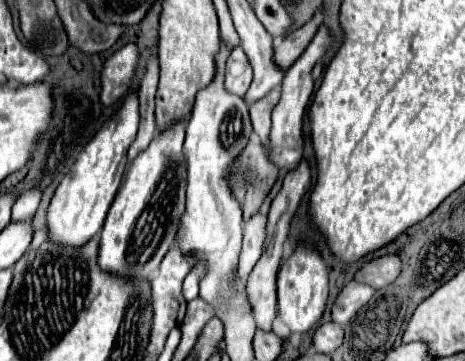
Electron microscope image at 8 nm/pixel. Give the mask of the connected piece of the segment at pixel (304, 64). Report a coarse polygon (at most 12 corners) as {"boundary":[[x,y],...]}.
{"boundary":[[328,30],[286,70],[272,110],[266,156],[290,174],[302,160],[302,118],[314,88],[310,70]]}

